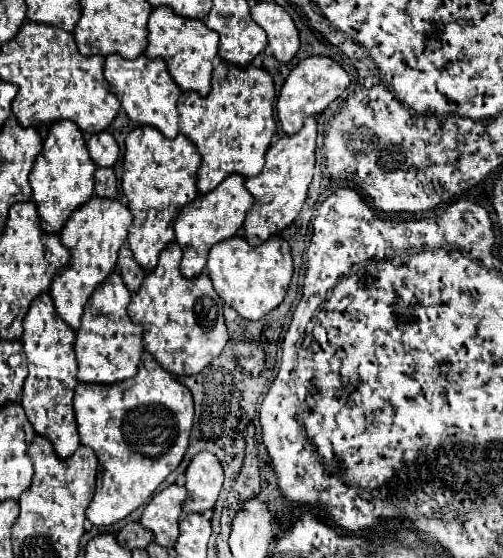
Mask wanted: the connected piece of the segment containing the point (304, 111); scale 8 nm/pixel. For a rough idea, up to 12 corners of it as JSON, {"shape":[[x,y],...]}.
{"shape":[[309,56],[287,76],[277,116],[285,134],[323,112],[349,86],[329,56]]}

